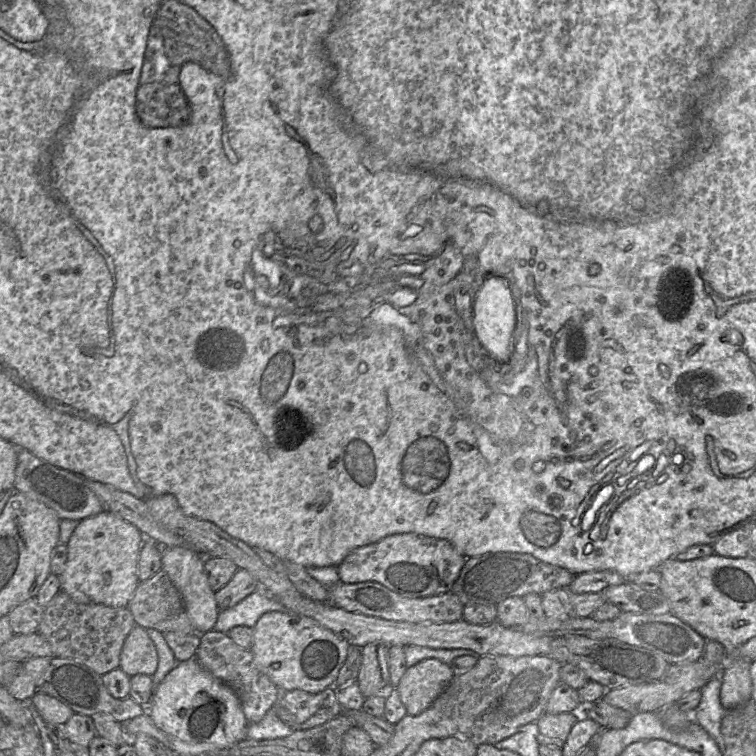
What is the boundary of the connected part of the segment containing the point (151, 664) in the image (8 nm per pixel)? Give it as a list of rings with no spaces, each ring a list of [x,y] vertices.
[[[135,625],[124,640],[119,667],[129,677],[136,674],[153,675],[158,666],[158,654],[146,629]]]

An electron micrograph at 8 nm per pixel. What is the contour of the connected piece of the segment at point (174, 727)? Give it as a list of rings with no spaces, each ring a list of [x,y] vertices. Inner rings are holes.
[[[195,657],[177,662],[175,667],[154,688],[147,712],[155,725],[173,738],[202,748],[228,748],[246,738],[247,720],[235,692],[211,672],[204,669]]]

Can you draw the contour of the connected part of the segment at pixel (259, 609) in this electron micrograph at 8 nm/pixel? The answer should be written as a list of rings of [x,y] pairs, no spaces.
[[[260,587],[234,606],[219,611],[212,630],[227,633],[235,626],[254,627],[266,612],[289,612],[266,588]]]

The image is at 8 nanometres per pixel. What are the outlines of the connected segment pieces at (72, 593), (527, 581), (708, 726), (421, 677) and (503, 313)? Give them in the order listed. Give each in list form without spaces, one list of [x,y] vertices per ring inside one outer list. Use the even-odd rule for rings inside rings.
[[[104,510],[79,521],[67,543],[67,562],[64,571],[59,575],[60,591],[68,594],[76,603],[127,607],[140,582],[138,559],[145,540],[144,534],[134,524],[110,511]]]
[[[486,553],[467,558],[458,579],[451,588],[464,606],[497,606],[507,598],[535,593],[542,595],[553,589],[568,589],[575,575],[564,568],[544,563],[531,555],[519,553]]]
[[[717,677],[700,689],[701,701],[692,712],[692,717],[694,722],[698,723],[713,738],[723,754],[725,743],[721,734],[721,722],[727,710],[720,702],[721,686],[722,677]]]
[[[434,658],[408,667],[395,688],[407,714],[418,715],[444,691],[455,674],[450,665]]]
[[[499,277],[486,278],[473,298],[472,328],[478,343],[499,363],[507,363],[512,357],[516,324],[515,303],[508,285]]]

